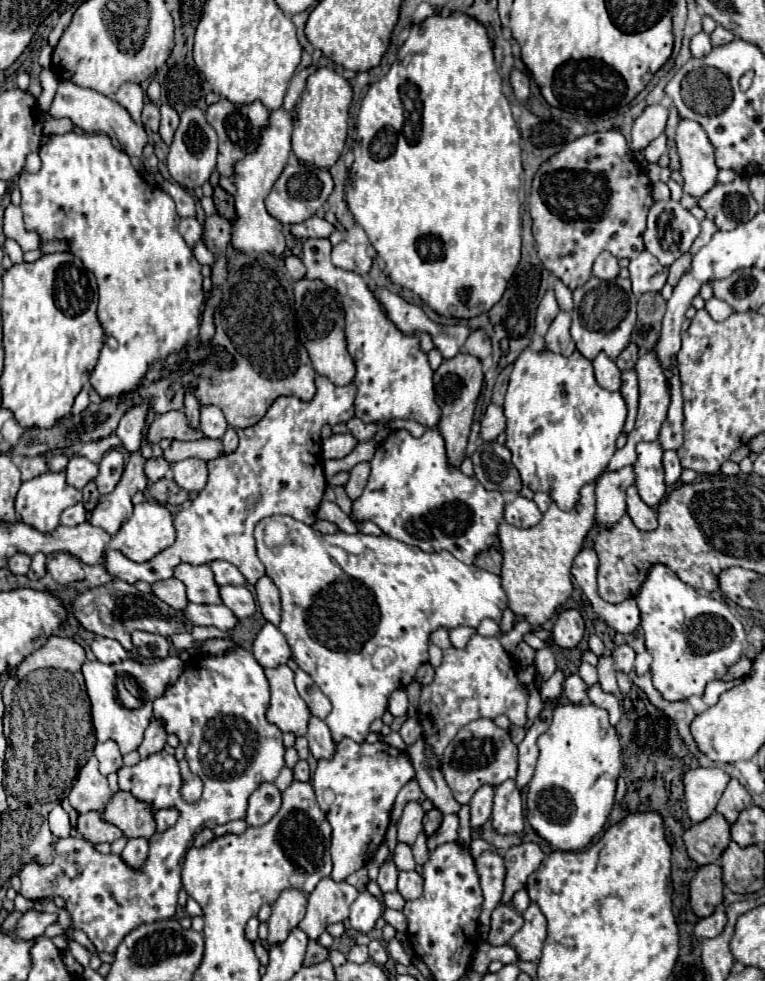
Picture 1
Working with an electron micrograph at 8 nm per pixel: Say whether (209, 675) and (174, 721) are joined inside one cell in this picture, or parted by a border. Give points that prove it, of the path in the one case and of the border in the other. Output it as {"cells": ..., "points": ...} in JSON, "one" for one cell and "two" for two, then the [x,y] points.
{"cells":"one","points":[[182,716]]}

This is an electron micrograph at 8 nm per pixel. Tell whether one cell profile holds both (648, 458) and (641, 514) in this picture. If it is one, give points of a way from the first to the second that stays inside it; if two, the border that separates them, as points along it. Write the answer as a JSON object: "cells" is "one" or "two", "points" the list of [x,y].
{"cells":"two","points":[[635,484],[635,487],[637,487],[641,499],[643,499],[643,501],[647,505],[649,505],[649,507],[655,509]]}

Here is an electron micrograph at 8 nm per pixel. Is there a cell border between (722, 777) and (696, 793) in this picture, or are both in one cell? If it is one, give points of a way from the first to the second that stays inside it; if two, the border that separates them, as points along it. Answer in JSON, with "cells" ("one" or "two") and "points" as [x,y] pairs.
{"cells":"one","points":[[702,791]]}

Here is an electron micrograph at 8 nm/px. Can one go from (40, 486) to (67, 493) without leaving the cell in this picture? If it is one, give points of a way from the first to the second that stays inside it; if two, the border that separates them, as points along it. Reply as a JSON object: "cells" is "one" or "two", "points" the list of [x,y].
{"cells":"one","points":[[39,486],[44,497]]}

